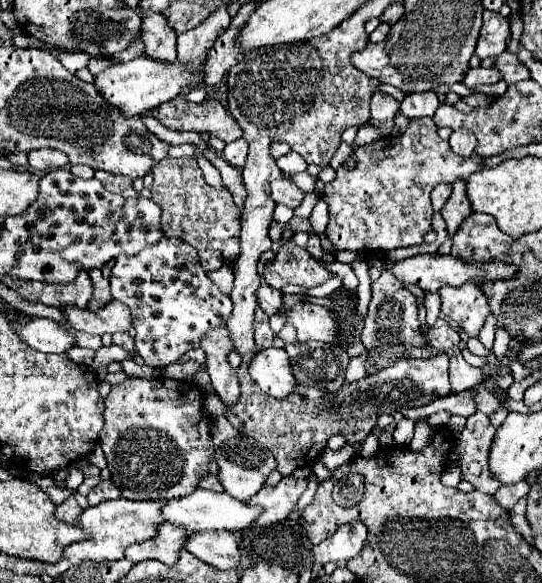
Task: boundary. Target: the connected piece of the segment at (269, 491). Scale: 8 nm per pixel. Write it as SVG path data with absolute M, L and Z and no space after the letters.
M284 476L276 486L264 486L248 504L260 504L264 508L260 520L256 524L270 526L288 518L294 510L298 498L308 486L308 478L294 478Z

